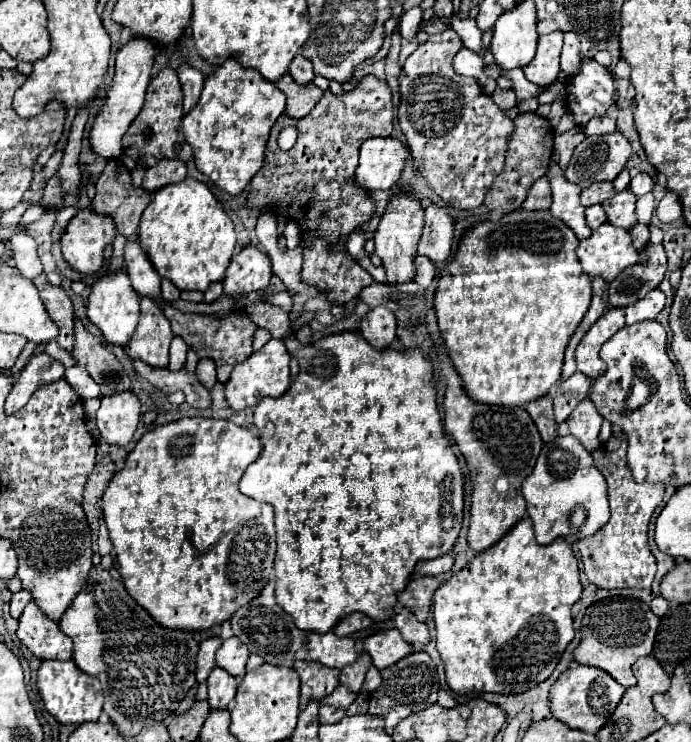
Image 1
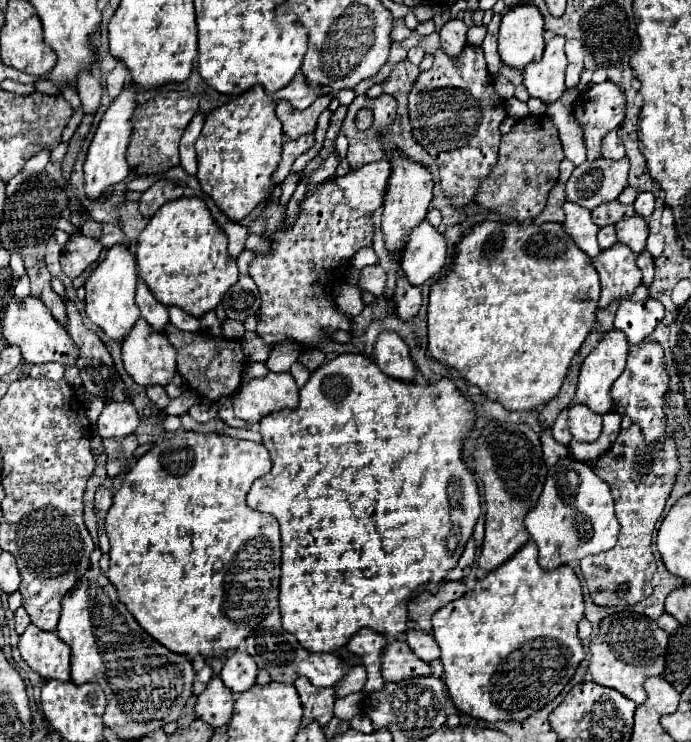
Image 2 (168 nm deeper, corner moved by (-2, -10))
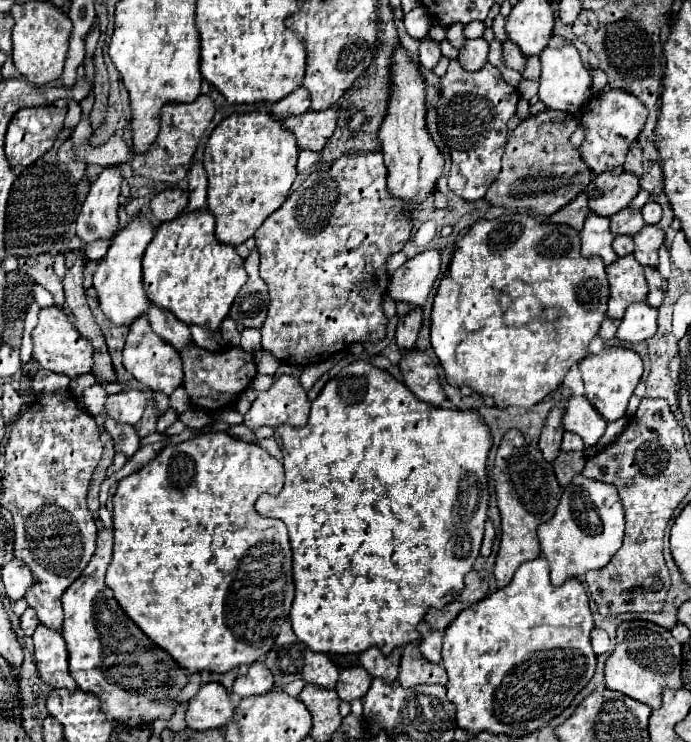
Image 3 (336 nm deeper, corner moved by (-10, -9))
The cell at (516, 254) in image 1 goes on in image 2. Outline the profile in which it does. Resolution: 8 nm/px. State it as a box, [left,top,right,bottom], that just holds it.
[428,222,600,412]

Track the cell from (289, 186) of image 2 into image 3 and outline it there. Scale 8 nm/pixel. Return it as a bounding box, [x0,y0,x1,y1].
[296,151,322,172]

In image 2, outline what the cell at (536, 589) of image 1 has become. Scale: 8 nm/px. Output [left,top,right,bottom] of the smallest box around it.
[432,540,586,722]

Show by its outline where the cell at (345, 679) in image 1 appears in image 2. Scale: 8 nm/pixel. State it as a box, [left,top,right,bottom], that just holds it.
[334,666,366,698]

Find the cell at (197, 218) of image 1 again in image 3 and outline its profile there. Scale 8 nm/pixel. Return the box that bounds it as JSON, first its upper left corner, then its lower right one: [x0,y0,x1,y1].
[142,209,248,329]

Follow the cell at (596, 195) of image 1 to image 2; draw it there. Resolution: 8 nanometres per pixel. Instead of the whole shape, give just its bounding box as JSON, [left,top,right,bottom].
[592,200,634,228]

